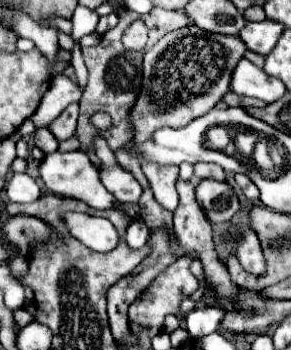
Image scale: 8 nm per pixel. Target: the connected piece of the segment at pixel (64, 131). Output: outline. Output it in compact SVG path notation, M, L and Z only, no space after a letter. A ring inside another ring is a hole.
M71 103L55 121L51 121L49 131L55 135L57 141L67 141L69 137L75 135L78 117L79 105L77 105L77 103Z

